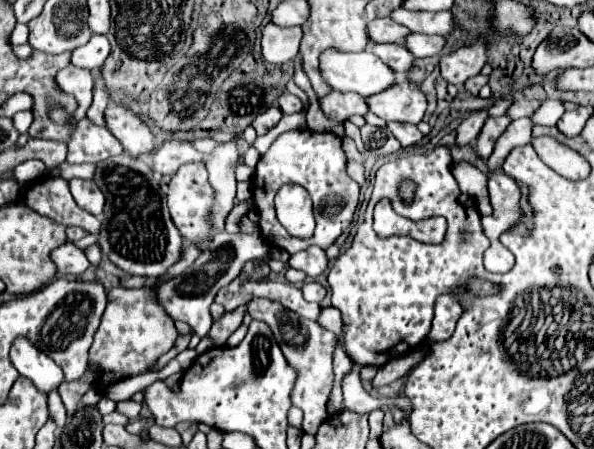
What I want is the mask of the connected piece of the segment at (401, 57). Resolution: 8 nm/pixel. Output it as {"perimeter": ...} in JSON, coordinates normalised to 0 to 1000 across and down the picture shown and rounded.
{"perimeter":[[[631,98],[625,116],[631,116],[645,138],[652,138],[658,156],[665,156],[672,169],[682,169],[699,138],[699,125],[678,98]]]}

